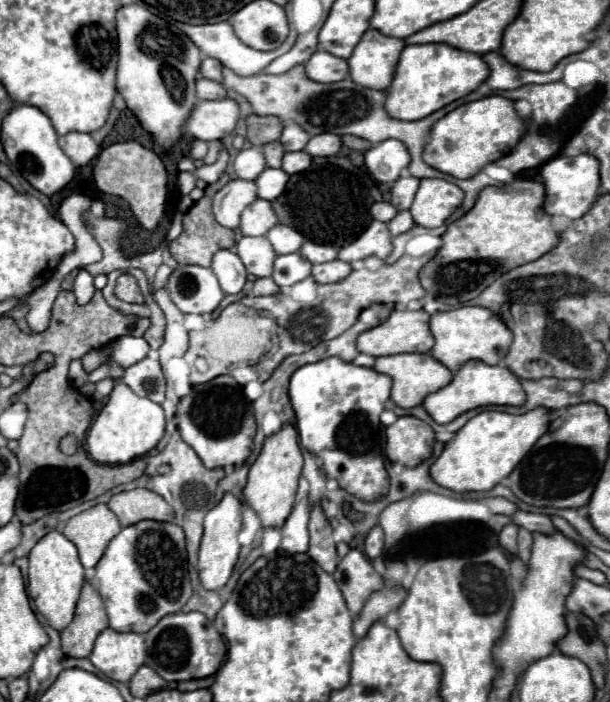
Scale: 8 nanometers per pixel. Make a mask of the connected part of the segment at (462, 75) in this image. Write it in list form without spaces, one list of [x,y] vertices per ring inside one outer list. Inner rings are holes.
[[[426,43],[426,45],[406,45],[400,53],[392,83],[386,91],[384,109],[390,117],[402,121],[424,119],[430,113],[442,109],[444,105],[466,97],[488,77],[488,65],[480,55],[454,49],[444,43]]]

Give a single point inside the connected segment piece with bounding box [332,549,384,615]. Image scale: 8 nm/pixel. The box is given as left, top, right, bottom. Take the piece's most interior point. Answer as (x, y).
(356, 578)

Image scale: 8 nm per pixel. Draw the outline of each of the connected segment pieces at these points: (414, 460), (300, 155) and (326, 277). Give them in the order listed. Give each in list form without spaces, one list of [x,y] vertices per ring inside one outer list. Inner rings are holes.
[[[400,417],[386,429],[386,457],[404,467],[416,467],[432,457],[434,431],[416,417]]]
[[[296,151],[296,153],[286,153],[284,159],[282,159],[282,171],[288,173],[288,175],[294,175],[294,173],[302,173],[304,169],[308,169],[312,157],[308,157],[308,153],[304,151]]]
[[[336,259],[336,261],[314,265],[312,277],[316,283],[336,283],[336,281],[342,281],[344,277],[348,277],[350,271],[352,271],[352,267],[348,263]]]

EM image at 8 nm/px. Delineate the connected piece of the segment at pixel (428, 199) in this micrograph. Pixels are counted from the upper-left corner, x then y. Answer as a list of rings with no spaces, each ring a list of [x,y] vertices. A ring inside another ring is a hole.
[[[420,179],[414,203],[410,205],[410,215],[420,227],[440,227],[462,203],[462,197],[462,189],[446,179]]]

